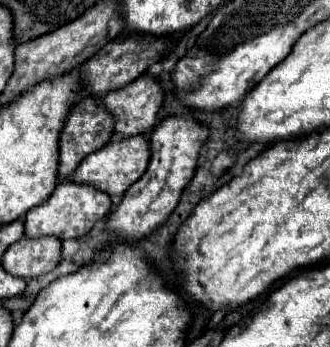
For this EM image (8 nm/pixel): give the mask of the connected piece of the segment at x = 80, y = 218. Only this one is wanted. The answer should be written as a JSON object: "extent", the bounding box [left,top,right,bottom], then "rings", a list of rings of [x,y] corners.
{"extent":[25,179,111,239],"rings":[[[71,179],[61,181],[51,197],[43,201],[39,207],[33,207],[25,217],[25,235],[27,237],[43,237],[43,235],[55,235],[65,239],[81,237],[91,231],[91,227],[103,219],[111,211],[111,197],[105,191],[99,191],[91,185],[79,185]]]}

